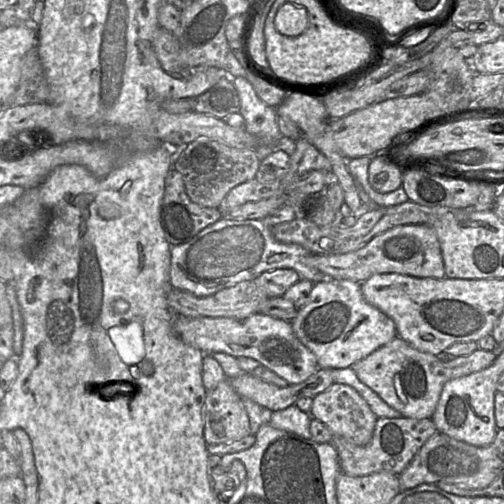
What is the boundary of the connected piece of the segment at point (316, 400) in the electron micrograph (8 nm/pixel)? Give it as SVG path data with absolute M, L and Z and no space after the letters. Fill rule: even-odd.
M333 383L325 391L312 398L311 418L323 423L333 437L344 439L354 445L364 446L372 438L377 416L371 411L367 402L352 387Z

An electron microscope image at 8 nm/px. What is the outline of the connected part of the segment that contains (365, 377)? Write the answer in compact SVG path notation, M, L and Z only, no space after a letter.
M397 335L351 368L363 384L398 411L402 417L423 419L432 417L447 381L486 369L496 358L493 351L477 349L467 356L449 357L444 354L442 359L438 355L419 351Z

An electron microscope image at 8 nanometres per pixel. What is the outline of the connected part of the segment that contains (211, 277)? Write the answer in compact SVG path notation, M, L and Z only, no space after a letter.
M223 216L215 223L205 227L203 230L201 230L199 233L197 233L193 238L191 238L189 241L179 244L179 245L173 245L170 248L170 284L172 287L175 287L176 289L187 291L192 294L194 294L197 297L206 297L213 295L214 293L227 288L236 285L239 282L246 281L246 280L254 280L257 278L260 274L266 271L271 271L279 268L290 268L298 272L301 278L310 280L313 283L320 281L324 278L327 278L323 273L321 273L319 270L310 267L306 264L306 257L311 254L310 251L308 251L306 248L299 244L294 243L284 243L280 242L273 236L271 232L271 227L269 227L262 219L234 219L234 218L228 218Z

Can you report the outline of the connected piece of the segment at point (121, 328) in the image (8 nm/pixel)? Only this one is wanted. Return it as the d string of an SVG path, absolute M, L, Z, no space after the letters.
M131 321L108 330L120 358L126 364L136 364L145 355L143 329L139 322Z

